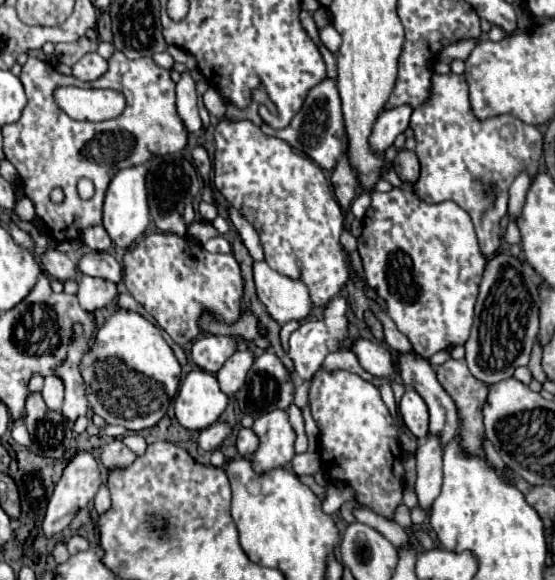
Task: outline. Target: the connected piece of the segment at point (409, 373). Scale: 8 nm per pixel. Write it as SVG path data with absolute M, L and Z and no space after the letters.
M399 355L397 369L407 385L411 385L429 407L429 431L441 433L441 445L447 445L457 431L457 409L455 401L439 385L433 367L419 355Z

